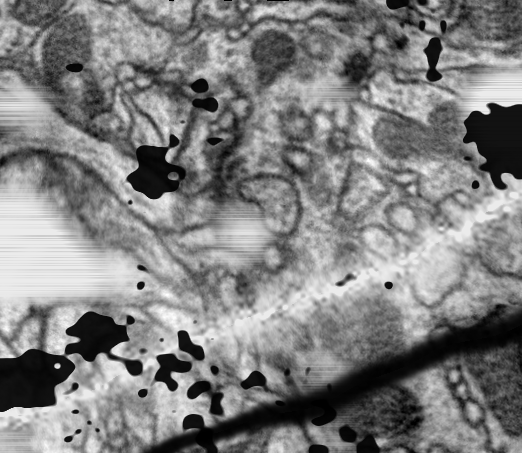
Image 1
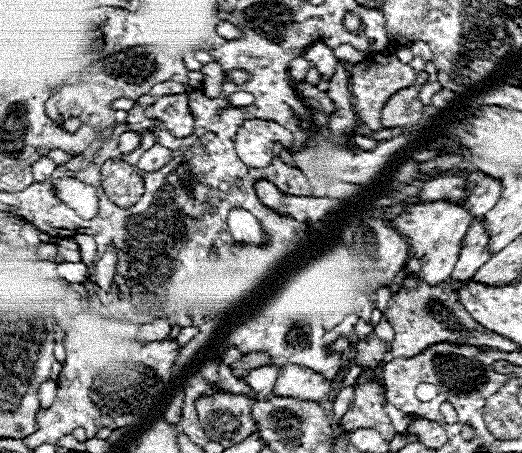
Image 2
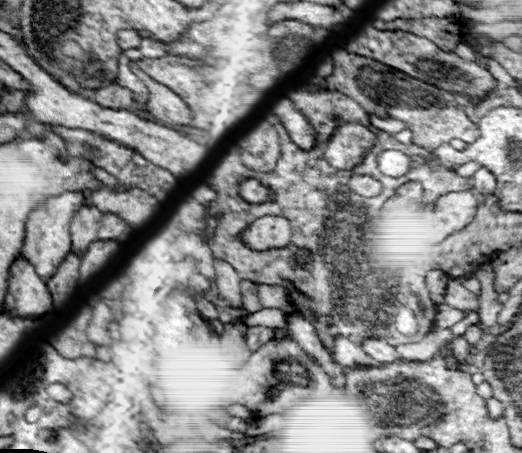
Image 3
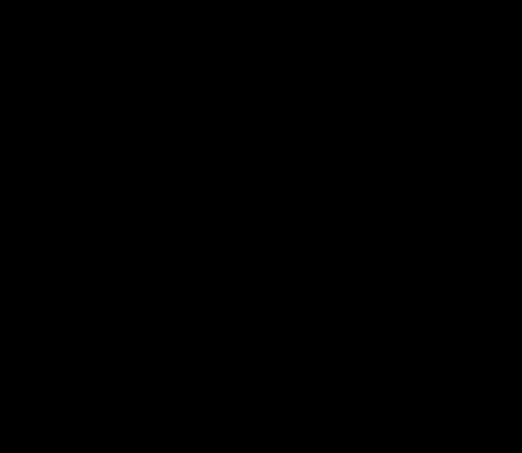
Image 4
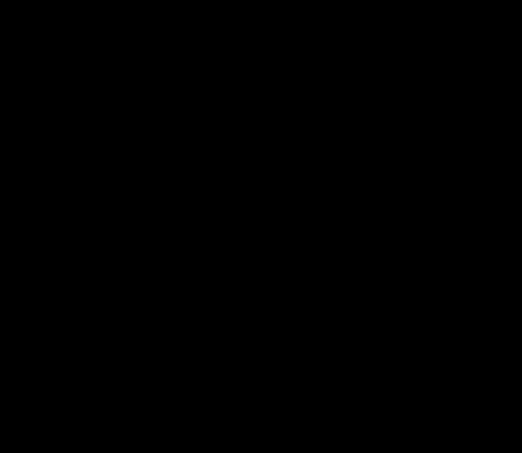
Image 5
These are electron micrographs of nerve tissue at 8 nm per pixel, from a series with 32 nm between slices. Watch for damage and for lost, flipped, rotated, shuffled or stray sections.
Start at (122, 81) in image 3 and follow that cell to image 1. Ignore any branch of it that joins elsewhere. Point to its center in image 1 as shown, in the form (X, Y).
(117, 107)

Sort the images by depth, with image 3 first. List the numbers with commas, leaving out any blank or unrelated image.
3, 1, 2

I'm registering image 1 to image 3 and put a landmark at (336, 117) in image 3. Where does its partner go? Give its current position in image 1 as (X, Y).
(353, 172)

